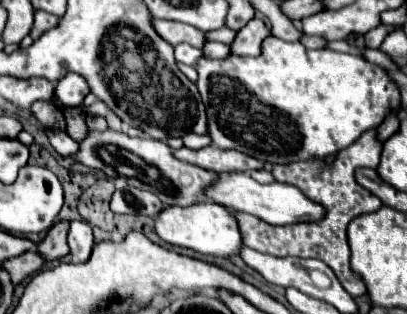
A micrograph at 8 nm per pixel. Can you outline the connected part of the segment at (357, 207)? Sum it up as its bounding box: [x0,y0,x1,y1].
[234,130,382,296]

